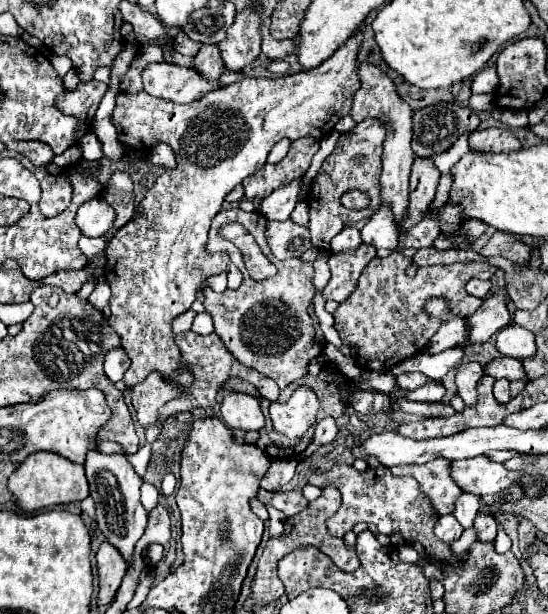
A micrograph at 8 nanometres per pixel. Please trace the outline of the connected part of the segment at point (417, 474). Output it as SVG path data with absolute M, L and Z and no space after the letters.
M434 459L422 465L396 465L390 467L390 471L396 477L414 477L440 515L452 513L456 499L462 495L462 489L458 489L450 477L450 461L446 459Z

